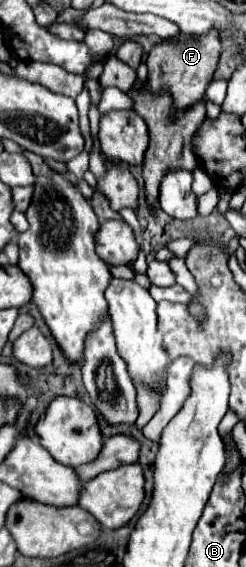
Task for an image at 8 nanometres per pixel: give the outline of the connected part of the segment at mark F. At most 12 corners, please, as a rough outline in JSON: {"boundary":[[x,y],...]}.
{"boundary":[[179,33],[145,61],[153,91],[195,103],[213,79],[221,37]]}

